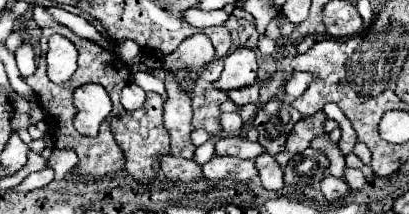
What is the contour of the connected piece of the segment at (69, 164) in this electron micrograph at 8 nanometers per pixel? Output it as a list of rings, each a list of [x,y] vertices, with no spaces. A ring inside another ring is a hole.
[[[54,149],[49,156],[48,165],[55,170],[55,180],[67,176],[67,172],[77,164],[77,154],[70,149]]]

